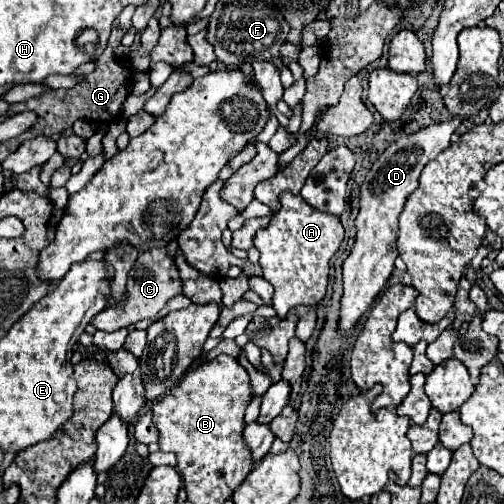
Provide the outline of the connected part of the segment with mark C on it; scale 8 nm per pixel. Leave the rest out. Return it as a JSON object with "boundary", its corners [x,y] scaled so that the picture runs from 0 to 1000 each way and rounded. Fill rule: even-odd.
{"boundary":[[[333,490],[282,498],[254,542],[254,597],[246,609],[214,609],[183,633],[183,645],[202,657],[230,657],[242,649],[258,649],[278,633],[310,633],[313,621],[329,609],[329,601],[361,581],[361,554],[357,538],[345,526],[345,514]]]}

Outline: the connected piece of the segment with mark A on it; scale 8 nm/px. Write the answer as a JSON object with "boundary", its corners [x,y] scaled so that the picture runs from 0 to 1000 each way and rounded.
{"boundary":[[[560,383],[560,411],[540,427],[536,442],[504,470],[504,490],[516,498],[516,530],[528,558],[544,569],[540,605],[552,629],[587,605],[631,605],[647,581],[655,514],[683,474],[675,435],[655,423],[619,415],[595,387]]]}

